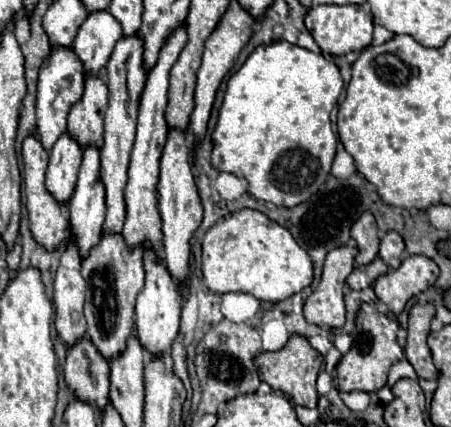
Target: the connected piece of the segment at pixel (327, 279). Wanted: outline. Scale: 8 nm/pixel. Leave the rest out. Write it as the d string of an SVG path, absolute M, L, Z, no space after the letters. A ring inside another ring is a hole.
M339 246L325 258L323 276L315 292L305 300L303 314L307 322L329 328L343 328L345 306L343 286L353 270L357 250L351 246Z

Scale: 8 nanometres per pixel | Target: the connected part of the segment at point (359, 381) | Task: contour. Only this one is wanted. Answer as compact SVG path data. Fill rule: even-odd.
M361 304L357 312L357 328L355 328L355 342L351 350L339 360L335 368L335 380L339 390L343 392L377 392L387 384L389 368L405 358L403 348L397 344L397 330L400 325L397 320L383 316L375 306Z

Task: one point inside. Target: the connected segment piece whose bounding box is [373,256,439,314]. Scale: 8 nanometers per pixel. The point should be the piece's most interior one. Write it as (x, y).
(416, 273)

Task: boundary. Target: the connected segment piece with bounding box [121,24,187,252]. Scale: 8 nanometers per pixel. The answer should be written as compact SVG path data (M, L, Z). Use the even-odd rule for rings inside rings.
M181 24L177 30L173 30L173 34L161 46L159 58L147 76L147 84L145 84L145 90L141 94L141 104L139 104L137 138L135 138L135 146L131 152L129 180L127 180L127 188L125 188L127 216L125 216L125 226L123 226L121 234L125 236L129 246L143 246L145 240L149 240L157 252L161 250L161 218L157 212L157 176L159 176L161 152L165 146L167 132L169 132L169 126L165 122L167 92L169 92L169 70L177 62L185 42L187 42L187 30L185 30L185 24Z

